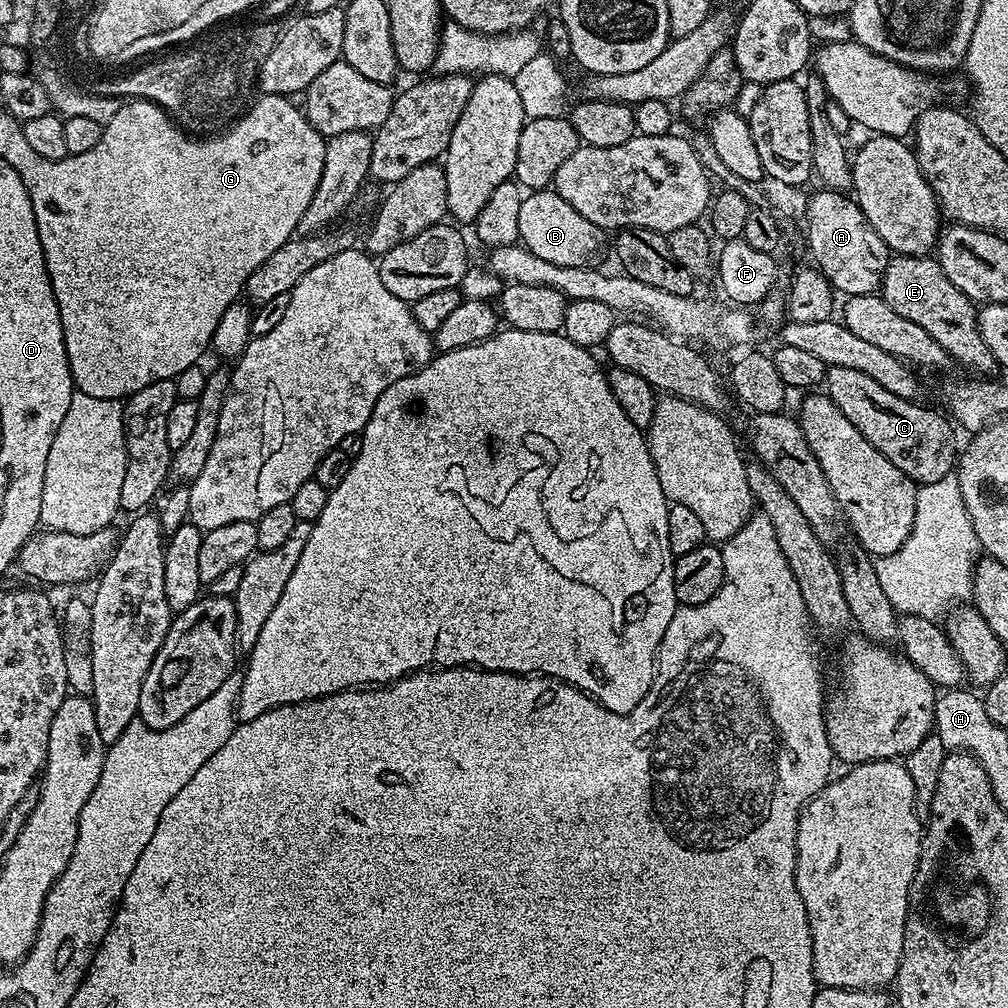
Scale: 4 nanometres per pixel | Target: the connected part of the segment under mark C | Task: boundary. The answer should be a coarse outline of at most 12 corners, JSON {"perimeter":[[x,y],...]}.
{"perimeter":[[827,369],[826,394],[917,485],[953,475],[943,411],[868,374]]}

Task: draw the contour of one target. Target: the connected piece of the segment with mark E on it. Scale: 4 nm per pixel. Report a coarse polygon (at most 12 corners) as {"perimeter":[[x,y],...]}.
{"perimeter":[[893,255],[879,291],[957,365],[998,365],[977,305],[931,255]]}

